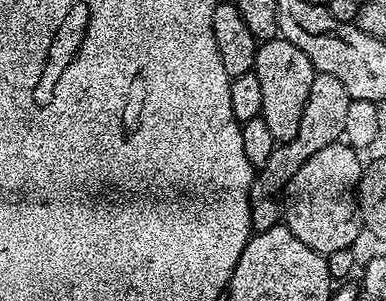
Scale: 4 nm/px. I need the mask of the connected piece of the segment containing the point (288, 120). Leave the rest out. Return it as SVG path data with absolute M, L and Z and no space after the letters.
M278 38L264 41L258 47L253 71L259 78L259 90L263 94L260 116L267 122L271 138L277 144L291 142L291 138L295 138L299 130L303 106L311 90L311 82L315 75L313 63L307 58L307 54L303 54L303 50L299 50L299 46L291 46L291 42Z

